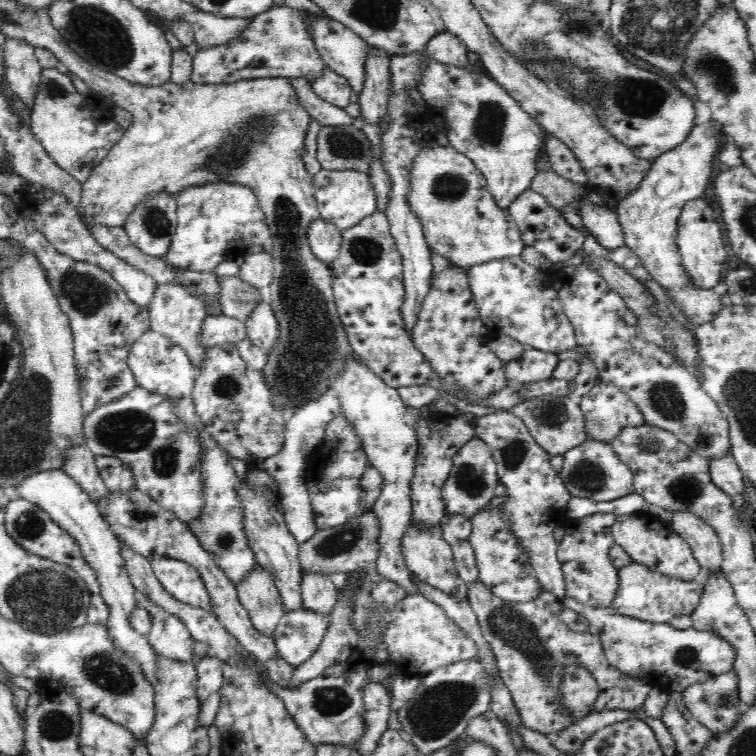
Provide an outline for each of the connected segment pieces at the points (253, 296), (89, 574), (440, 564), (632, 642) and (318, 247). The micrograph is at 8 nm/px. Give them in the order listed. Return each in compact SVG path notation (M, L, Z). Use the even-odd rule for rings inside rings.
M217 276L222 314L246 322L260 302L260 290L236 276Z
M23 498L10 501L5 510L5 527L16 544L23 546L32 554L53 560L58 564L66 564L80 575L80 578L86 583L86 587L92 594L100 593L95 570L90 568L90 565L83 559L79 544L39 506Z
M411 520L402 536L402 553L408 570L430 587L444 592L458 601L468 600L468 588L456 572L451 546L443 538L442 529L437 526L425 528Z
M569 597L562 600L568 608L582 614L588 620L586 633L594 637L600 637L603 650L611 669L618 670L631 679L647 680L650 685L660 686L665 691L684 692L688 686L696 682L704 682L710 676L718 676L731 672L736 660L736 650L722 637L708 631L698 631L693 627L687 630L677 630L669 623L650 623L637 620L636 618L620 615L613 607L601 608L590 607L578 603Z
M321 216L311 222L306 229L306 238L316 259L330 264L338 260L342 244L341 230Z

